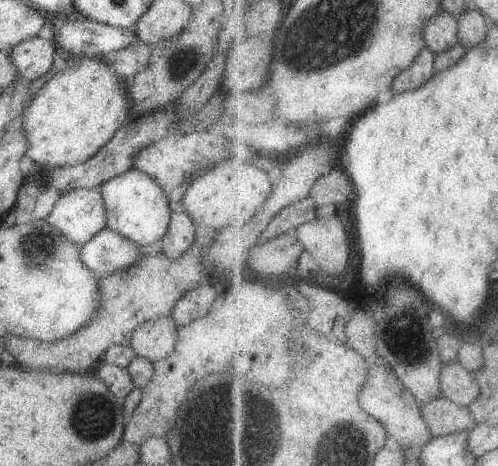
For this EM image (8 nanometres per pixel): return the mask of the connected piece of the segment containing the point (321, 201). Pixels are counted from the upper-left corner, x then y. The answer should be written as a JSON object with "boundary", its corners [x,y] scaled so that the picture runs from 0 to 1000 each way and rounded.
{"boundary":[[[687,361],[667,363],[657,376],[647,376],[629,408],[627,421],[635,425],[643,446],[717,429],[713,391],[705,373]]]}

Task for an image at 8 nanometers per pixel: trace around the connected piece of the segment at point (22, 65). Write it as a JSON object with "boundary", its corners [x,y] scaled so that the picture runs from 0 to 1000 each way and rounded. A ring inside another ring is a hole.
{"boundary":[[[80,79],[60,82],[28,99],[18,112],[38,165],[64,176],[80,163],[96,161],[108,137],[112,94]]]}

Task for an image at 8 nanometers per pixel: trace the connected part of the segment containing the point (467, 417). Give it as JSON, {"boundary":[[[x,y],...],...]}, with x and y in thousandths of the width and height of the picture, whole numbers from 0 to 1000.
{"boundary":[[[896,850],[847,867],[847,880],[871,938],[946,925],[964,908],[946,873],[928,871]]]}

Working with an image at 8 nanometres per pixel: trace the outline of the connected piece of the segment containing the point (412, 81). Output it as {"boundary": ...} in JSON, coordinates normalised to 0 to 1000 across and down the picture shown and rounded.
{"boundary":[[[865,101],[847,107],[845,122],[839,124],[835,137],[799,163],[791,178],[793,200],[815,202],[859,180],[882,157],[876,146],[876,118]]]}

